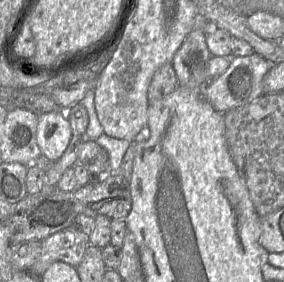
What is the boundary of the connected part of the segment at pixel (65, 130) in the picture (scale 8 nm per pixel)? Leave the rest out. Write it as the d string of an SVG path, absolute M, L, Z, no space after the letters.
M64 110L39 116L37 144L45 159L52 162L59 160L66 151L71 138L72 128Z

